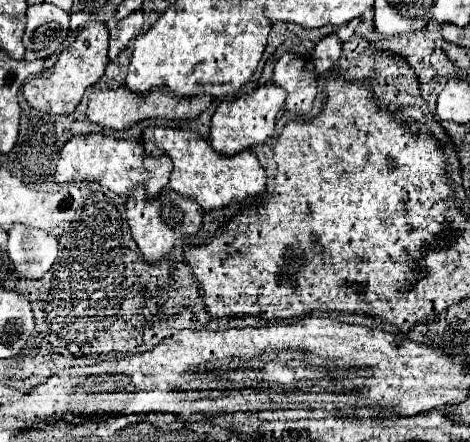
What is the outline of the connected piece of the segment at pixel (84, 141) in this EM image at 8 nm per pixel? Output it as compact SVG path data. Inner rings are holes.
M89 134L89 136L77 136L71 138L63 150L61 150L61 160L57 164L57 172L55 172L55 180L61 180L61 184L69 184L69 182L77 182L77 180L93 180L93 166L101 166L101 162L107 162L109 168L109 180L107 186L109 190L113 190L119 196L129 196L131 190L135 190L137 186L145 188L147 198L157 198L163 188L169 182L169 174L173 170L171 166L171 158L166 154L161 158L149 158L143 150L143 144L137 140L115 140L111 136L103 136L103 134Z

